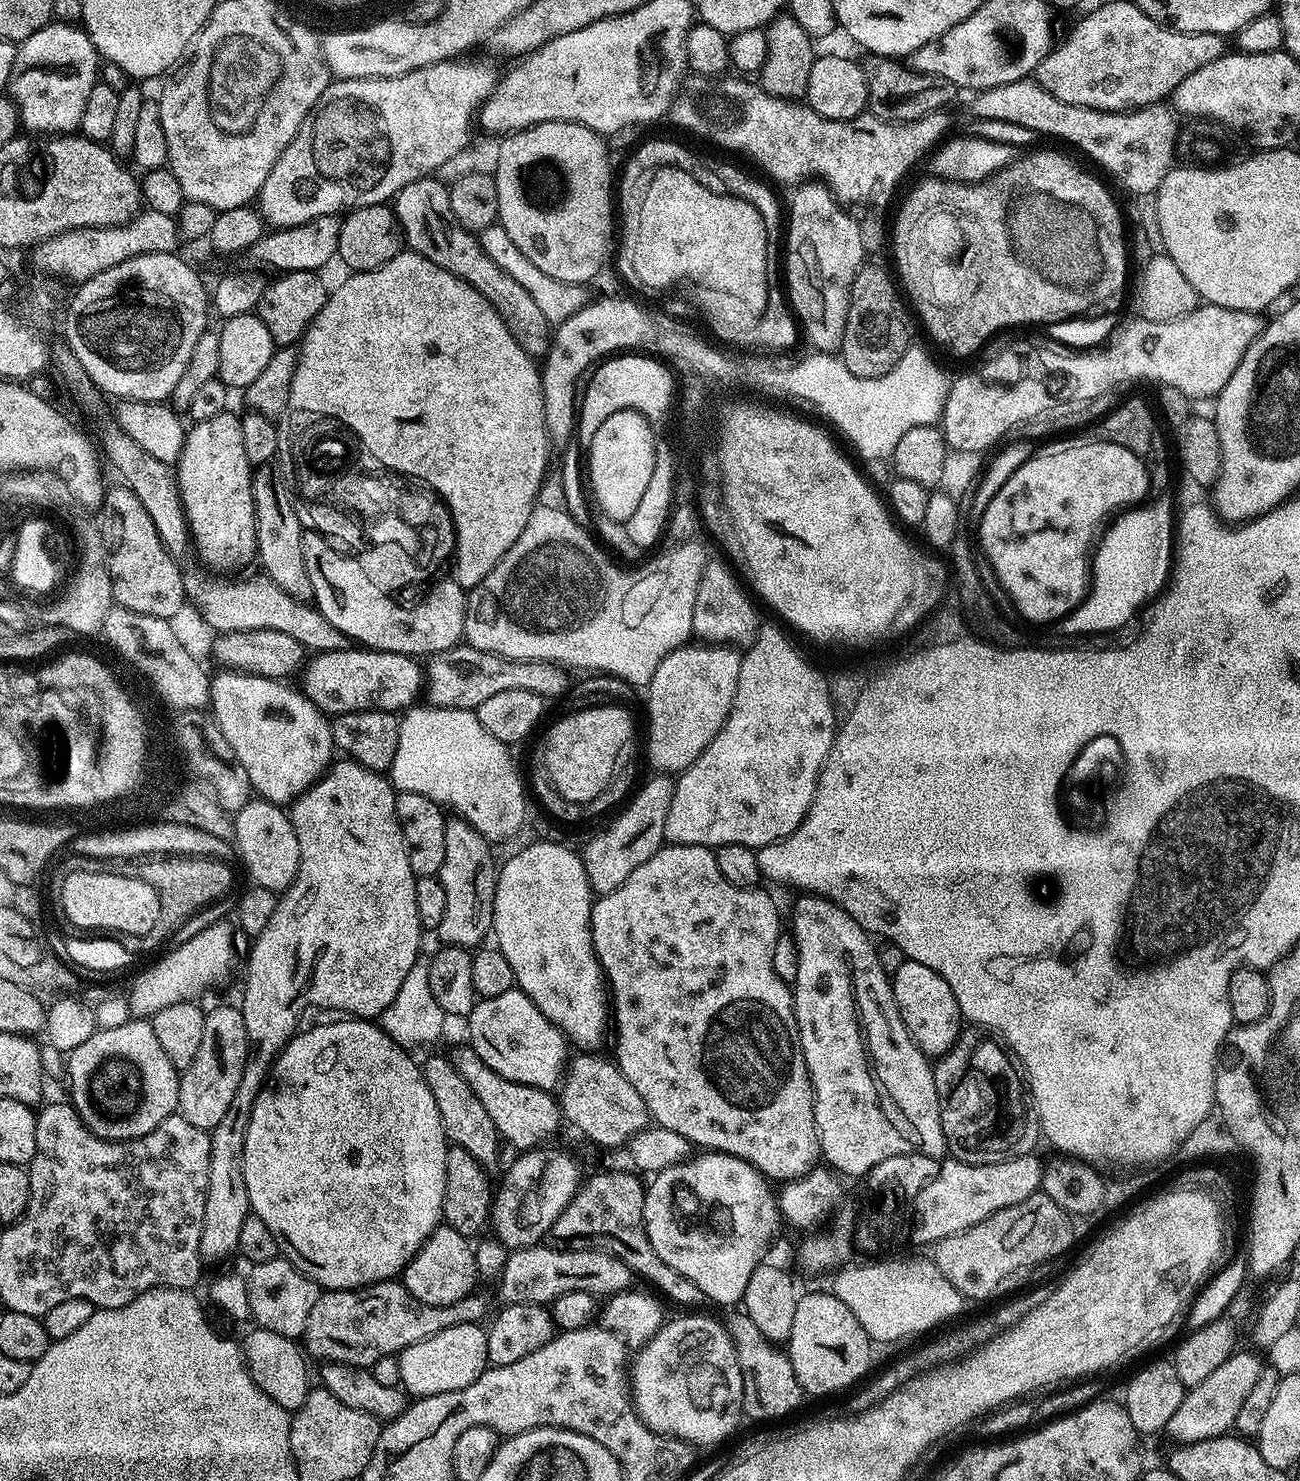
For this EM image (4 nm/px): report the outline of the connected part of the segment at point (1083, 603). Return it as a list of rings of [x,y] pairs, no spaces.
[[[1164,498],[1152,499],[1141,503],[1139,506],[1132,506],[1127,510],[1121,511],[1107,525],[1107,528],[1109,527],[1108,533],[1106,533],[1106,528],[1103,535],[1099,537],[1098,543],[1094,548],[1094,555],[1090,560],[1090,587],[1084,599],[1080,601],[1080,605],[1074,611],[1069,612],[1063,620],[1059,621],[1058,628],[1061,628],[1066,635],[1080,636],[1083,632],[1111,634],[1118,627],[1116,604],[1132,604],[1135,602],[1136,596],[1142,596],[1145,592],[1150,598],[1161,595],[1162,589],[1170,579],[1172,561],[1174,559],[1174,508],[1172,512],[1171,502],[1160,500]]]

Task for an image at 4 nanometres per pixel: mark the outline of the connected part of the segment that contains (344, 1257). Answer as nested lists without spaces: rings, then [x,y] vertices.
[[[336,1018],[333,1024],[316,1024],[313,1028],[305,1027],[297,1031],[296,1035],[288,1041],[288,1045],[280,1051],[276,1058],[276,1063],[272,1065],[272,1070],[268,1074],[264,1088],[258,1094],[254,1102],[254,1114],[250,1114],[250,1126],[246,1130],[246,1146],[244,1147],[244,1177],[246,1178],[246,1190],[248,1191],[248,1207],[262,1222],[266,1222],[266,1227],[272,1233],[280,1247],[280,1256],[289,1260],[296,1269],[304,1276],[308,1276],[315,1284],[320,1285],[324,1290],[355,1290],[358,1288],[367,1288],[369,1284],[380,1284],[383,1280],[391,1280],[399,1277],[404,1271],[404,1267],[420,1253],[420,1248],[428,1241],[434,1229],[441,1227],[444,1214],[444,1195],[446,1194],[446,1158],[450,1141],[444,1135],[442,1118],[438,1114],[438,1106],[434,1102],[434,1094],[430,1094],[430,1086],[426,1086],[424,1073],[419,1063],[408,1057],[409,1049],[401,1044],[396,1044],[391,1040],[379,1023],[373,1022],[368,1018]]]

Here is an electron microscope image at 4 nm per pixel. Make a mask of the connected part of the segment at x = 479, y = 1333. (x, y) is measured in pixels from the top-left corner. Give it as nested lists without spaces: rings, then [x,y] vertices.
[[[479,1323],[459,1324],[450,1326],[450,1330],[442,1330],[422,1342],[414,1342],[414,1346],[406,1346],[398,1354],[402,1378],[400,1383],[403,1391],[409,1397],[419,1398],[422,1396],[437,1396],[443,1392],[462,1390],[470,1386],[489,1367],[488,1363],[488,1334]]]

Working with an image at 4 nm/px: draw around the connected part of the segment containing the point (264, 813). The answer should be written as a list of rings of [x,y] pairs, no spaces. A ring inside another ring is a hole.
[[[253,798],[235,813],[234,848],[238,860],[244,863],[248,876],[257,888],[265,888],[277,894],[289,888],[298,874],[300,851],[298,838],[289,813],[279,804],[271,804],[263,798]]]

